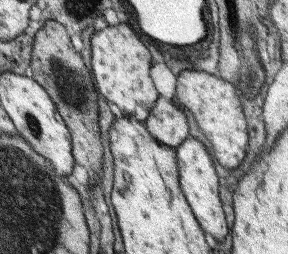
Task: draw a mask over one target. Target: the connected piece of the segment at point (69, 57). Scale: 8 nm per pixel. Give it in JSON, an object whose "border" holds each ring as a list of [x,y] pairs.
{"border":[[[53,18],[47,19],[47,24],[36,35],[31,67],[34,70],[34,77],[50,91],[68,126],[71,127],[76,162],[88,169],[89,182],[97,186],[105,170],[100,92],[95,87],[94,72],[89,69],[84,54],[75,48],[73,36],[69,34],[65,24]]]}

